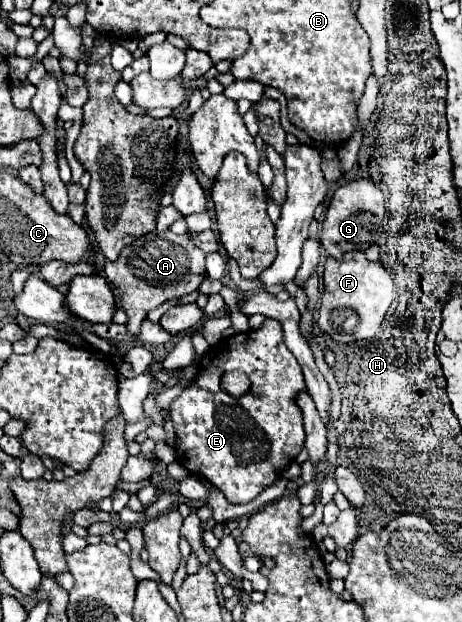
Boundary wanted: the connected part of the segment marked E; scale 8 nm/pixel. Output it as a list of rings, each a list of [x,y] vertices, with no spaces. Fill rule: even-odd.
[[[266,318],[264,324],[258,328],[258,330],[248,330],[248,332],[240,332],[240,334],[234,334],[230,338],[224,338],[216,344],[216,374],[206,374],[206,370],[198,370],[198,376],[196,380],[186,386],[182,390],[182,394],[172,402],[170,406],[170,418],[172,418],[172,424],[174,424],[174,430],[176,430],[176,460],[190,472],[190,474],[198,474],[198,476],[204,476],[208,482],[212,482],[218,490],[224,492],[224,496],[228,498],[228,502],[232,504],[246,504],[250,500],[254,500],[266,486],[270,486],[276,478],[282,476],[282,472],[288,468],[288,464],[298,456],[298,452],[302,450],[304,446],[304,426],[302,426],[302,414],[300,414],[300,406],[296,404],[296,396],[306,390],[306,382],[304,382],[304,376],[302,376],[302,370],[300,370],[300,364],[296,362],[296,358],[290,354],[290,350],[284,346],[284,332],[280,330],[280,322],[272,320],[272,318]],[[230,370],[242,370],[246,372],[246,376],[250,378],[250,390],[242,396],[232,396],[228,394],[224,388],[222,388],[222,376],[224,372],[230,372]]]

